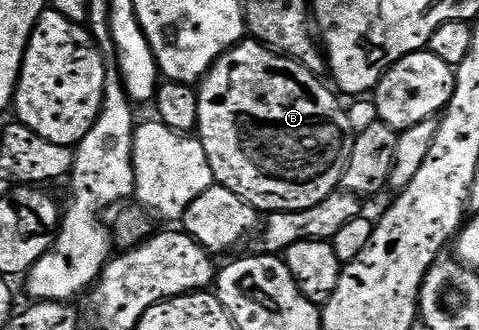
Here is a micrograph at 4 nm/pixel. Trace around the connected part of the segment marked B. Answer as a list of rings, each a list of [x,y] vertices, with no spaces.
[[[251,37],[245,38],[244,42],[236,44],[225,55],[218,57],[218,61],[200,80],[196,92],[198,97],[196,131],[202,149],[206,149],[206,161],[210,161],[213,180],[219,186],[230,189],[230,193],[238,193],[242,201],[246,201],[260,213],[310,209],[318,205],[318,201],[326,201],[326,197],[333,195],[344,182],[344,171],[350,161],[354,132],[348,120],[347,110],[343,106],[340,108],[339,101],[332,96],[333,88],[327,82],[324,84],[324,81],[321,76],[315,75],[313,71],[306,69],[298,61],[288,59],[285,55],[279,55],[277,51],[270,50],[269,47],[265,47],[263,43],[258,43]]]

